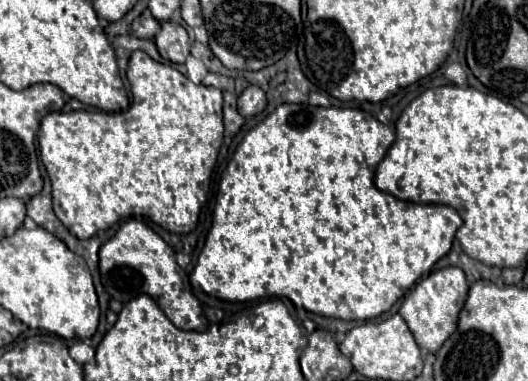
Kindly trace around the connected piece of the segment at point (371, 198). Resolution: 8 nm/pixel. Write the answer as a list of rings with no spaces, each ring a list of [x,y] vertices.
[[[307,103],[279,105],[273,113],[269,113],[257,127],[253,127],[243,137],[243,141],[235,149],[229,165],[225,167],[225,171],[221,175],[211,231],[209,231],[203,251],[199,255],[197,267],[190,275],[192,286],[195,285],[207,295],[223,299],[223,301],[253,301],[253,299],[286,297],[295,306],[302,307],[311,313],[345,321],[367,321],[389,311],[397,303],[397,299],[401,299],[405,295],[405,291],[409,291],[409,287],[415,285],[415,281],[419,277],[429,273],[431,267],[449,253],[455,231],[463,223],[459,213],[449,205],[419,205],[419,203],[411,203],[411,201],[405,203],[375,187],[375,183],[373,183],[375,167],[385,157],[393,139],[395,139],[395,131],[391,127],[387,127],[377,121],[373,115],[369,115],[367,111],[361,111],[361,109],[349,109],[349,107],[323,109],[323,107],[311,107]]]

